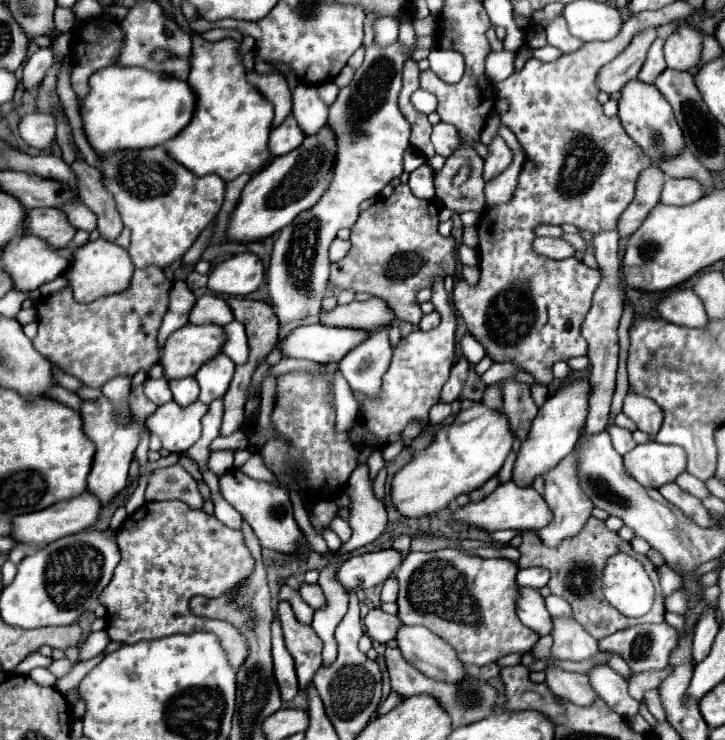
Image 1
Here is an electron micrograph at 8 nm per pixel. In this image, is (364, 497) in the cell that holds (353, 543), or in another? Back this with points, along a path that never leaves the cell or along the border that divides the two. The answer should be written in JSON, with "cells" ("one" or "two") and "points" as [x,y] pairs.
{"cells":"one","points":[[366,521]]}

